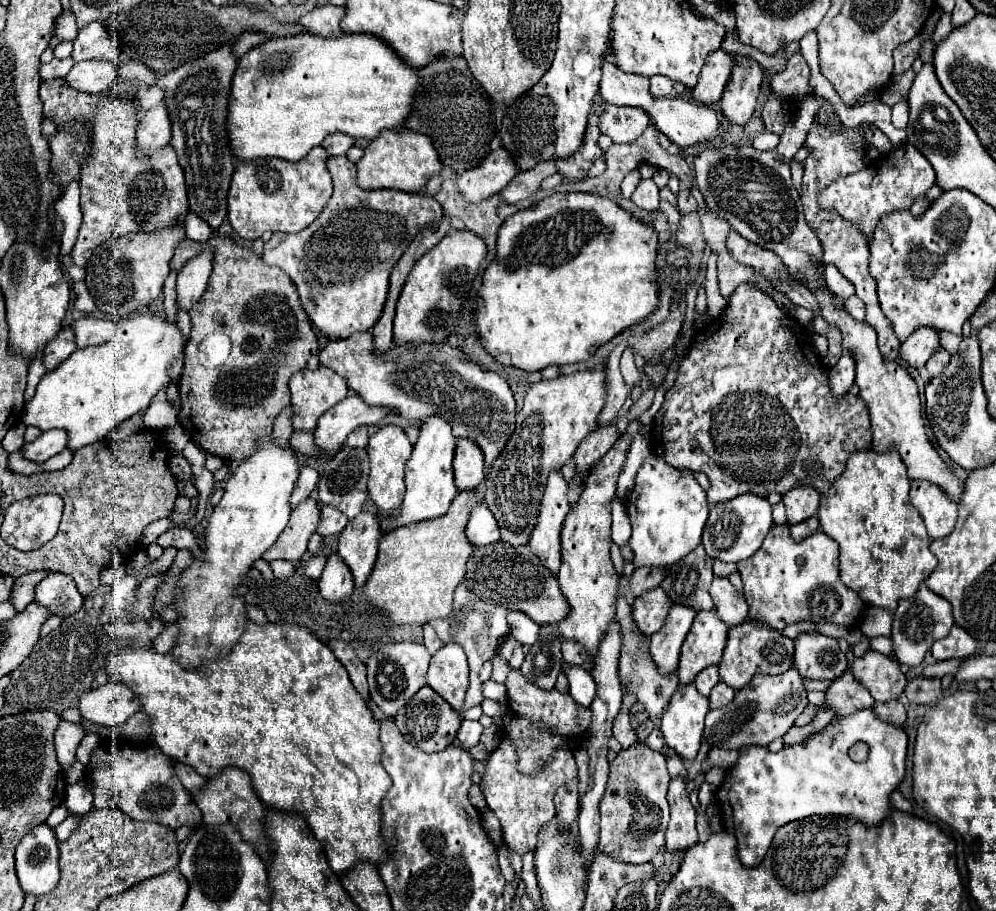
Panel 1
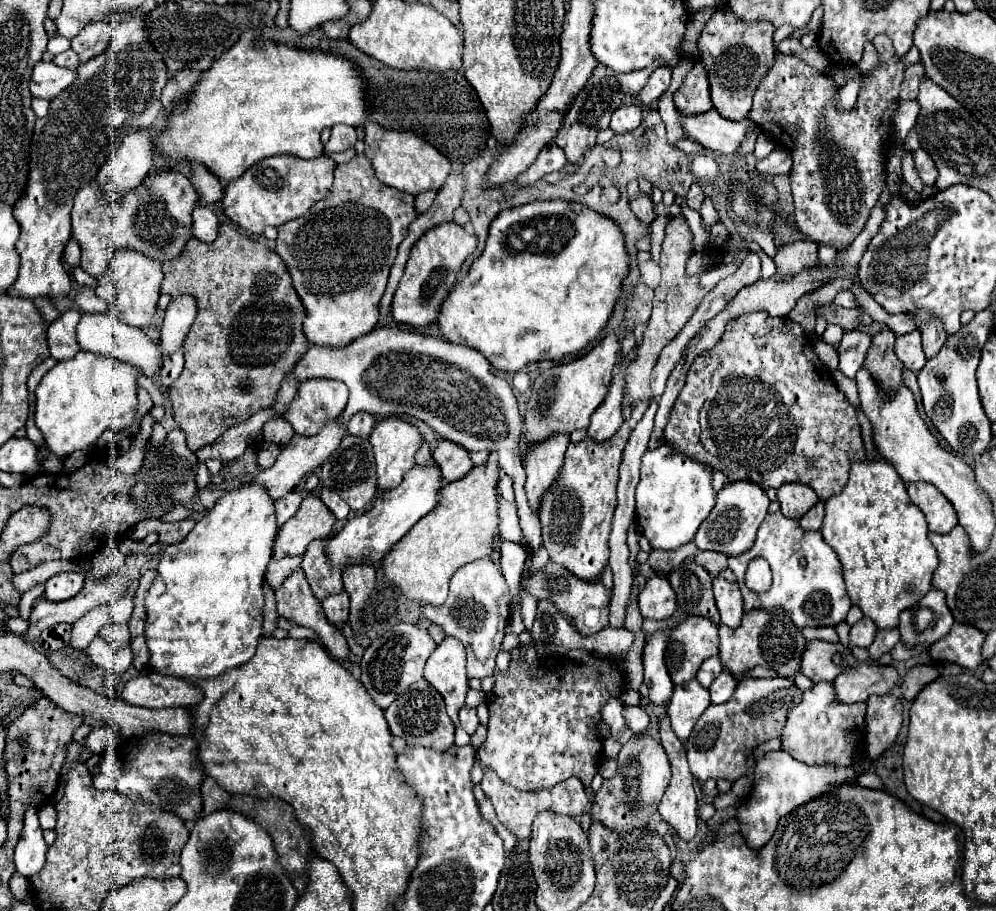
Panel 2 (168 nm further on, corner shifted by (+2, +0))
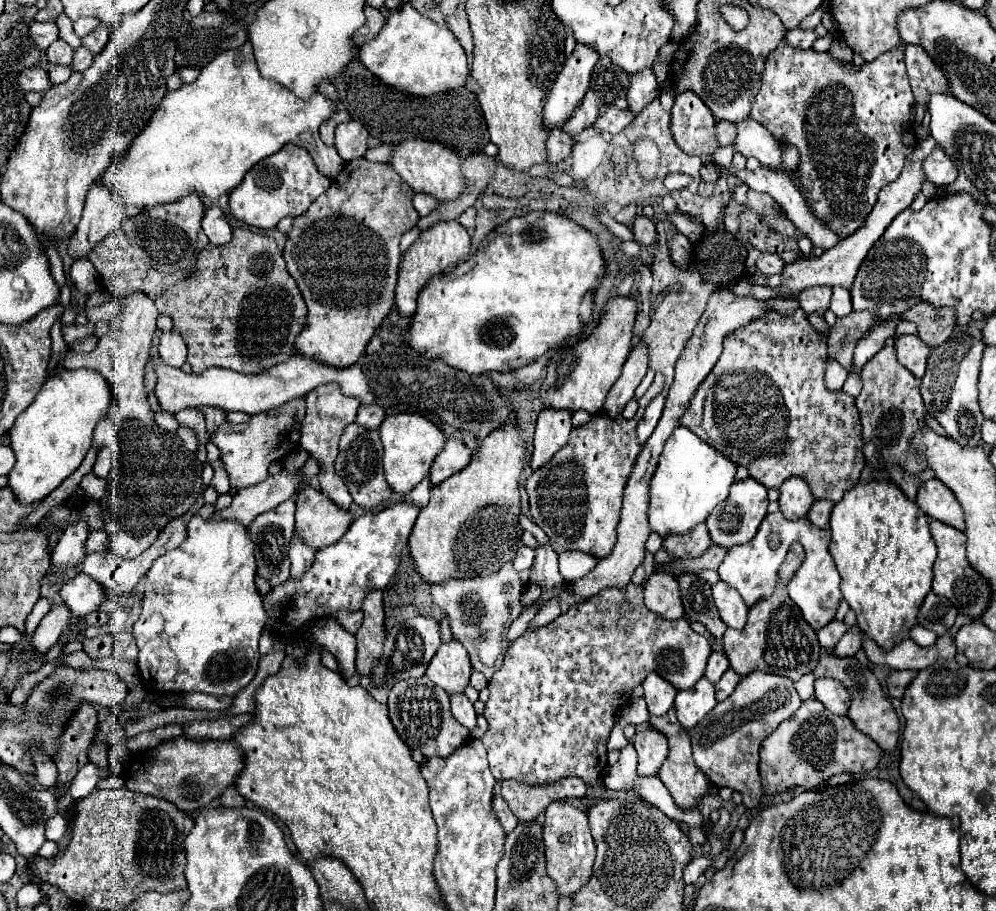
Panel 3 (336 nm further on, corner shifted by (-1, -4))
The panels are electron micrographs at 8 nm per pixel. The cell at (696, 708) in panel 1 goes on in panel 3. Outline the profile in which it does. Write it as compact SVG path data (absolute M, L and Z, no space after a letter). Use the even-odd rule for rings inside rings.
M703 676L693 688L679 690L675 698L675 712L683 728L693 728L705 714L709 714L715 708L715 688L713 684Z

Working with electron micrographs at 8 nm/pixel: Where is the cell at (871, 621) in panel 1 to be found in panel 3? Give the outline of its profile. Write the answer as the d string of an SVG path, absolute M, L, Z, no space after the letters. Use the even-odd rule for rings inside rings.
M851 626L849 632L831 650L825 652L835 654L837 658L847 658L847 656L855 656L857 650L861 650L861 630L859 626Z

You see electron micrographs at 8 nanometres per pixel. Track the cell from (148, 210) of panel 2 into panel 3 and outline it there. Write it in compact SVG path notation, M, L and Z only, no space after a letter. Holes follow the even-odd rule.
M187 194L187 198L181 198L179 202L147 210L147 218L141 213L123 218L119 230L103 238L103 242L99 242L99 246L89 254L105 290L115 300L135 292L143 292L155 300L171 286L185 280L197 266L197 254L209 244L209 238L201 228L203 214L205 206L201 198L197 194Z

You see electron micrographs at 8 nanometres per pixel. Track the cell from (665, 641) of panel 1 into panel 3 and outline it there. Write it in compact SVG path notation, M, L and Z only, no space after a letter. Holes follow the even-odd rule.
M649 674L643 682L643 688L645 688L645 702L647 702L647 708L653 716L663 716L667 714L669 708L673 708L673 702L675 702L675 694L677 690L663 678L659 678L659 674Z

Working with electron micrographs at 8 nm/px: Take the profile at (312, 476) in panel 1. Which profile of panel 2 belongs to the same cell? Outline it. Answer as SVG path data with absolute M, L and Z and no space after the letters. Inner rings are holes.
M292 490L292 492L288 492L284 498L280 498L280 500L276 502L278 526L282 526L288 518L292 518L292 516L298 512L300 504L302 504L302 496L300 496L298 490Z

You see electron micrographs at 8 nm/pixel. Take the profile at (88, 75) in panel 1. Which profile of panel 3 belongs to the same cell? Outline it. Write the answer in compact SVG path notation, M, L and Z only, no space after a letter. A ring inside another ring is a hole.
M33 66L33 68L25 68L19 76L17 76L17 82L19 86L29 92L29 90L35 90L35 92L47 92L53 84L49 82L49 76L45 74L43 68L39 66Z

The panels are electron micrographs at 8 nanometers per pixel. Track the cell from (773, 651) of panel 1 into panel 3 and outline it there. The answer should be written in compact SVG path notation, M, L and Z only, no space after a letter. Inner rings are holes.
M793 542L789 546L785 562L779 568L779 586L775 588L775 592L767 598L761 598L759 602L755 602L749 608L749 620L747 620L743 630L727 628L727 632L723 634L725 654L731 662L731 668L737 674L745 676L745 674L751 674L753 670L761 670L761 672L787 676L795 682L803 674L813 672L813 668L817 666L817 662L821 658L821 648L819 648L817 634L803 620L801 610L797 608L797 604L789 598L789 594L785 590L787 582L793 578L795 570L799 568L799 562L803 562L803 554L805 554L803 546Z

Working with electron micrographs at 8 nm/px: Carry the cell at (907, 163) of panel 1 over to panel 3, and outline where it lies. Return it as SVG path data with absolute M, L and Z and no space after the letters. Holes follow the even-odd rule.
M935 148L933 154L927 158L925 164L925 174L927 174L927 180L931 180L935 186L949 186L951 182L955 182L957 178L957 166L953 164L953 160L941 150L941 148Z

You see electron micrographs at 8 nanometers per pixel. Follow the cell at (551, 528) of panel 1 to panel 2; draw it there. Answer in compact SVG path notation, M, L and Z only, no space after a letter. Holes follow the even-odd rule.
M558 434L540 446L534 446L526 456L526 496L532 512L540 514L540 504L550 486L560 478L564 464L564 454L570 444L570 438Z

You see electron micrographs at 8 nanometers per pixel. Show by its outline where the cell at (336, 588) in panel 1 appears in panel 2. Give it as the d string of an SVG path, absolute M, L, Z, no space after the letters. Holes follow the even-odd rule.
M346 590L324 598L322 610L326 612L328 622L332 622L334 626L338 626L340 622L346 622L348 620L348 594L346 594Z

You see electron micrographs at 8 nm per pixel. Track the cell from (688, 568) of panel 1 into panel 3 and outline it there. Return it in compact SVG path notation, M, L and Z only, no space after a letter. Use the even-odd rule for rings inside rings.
M683 574L677 578L677 582L681 588L685 618L689 622L701 622L715 640L721 640L727 626L717 614L717 608L711 596L711 586L703 578L693 574Z

